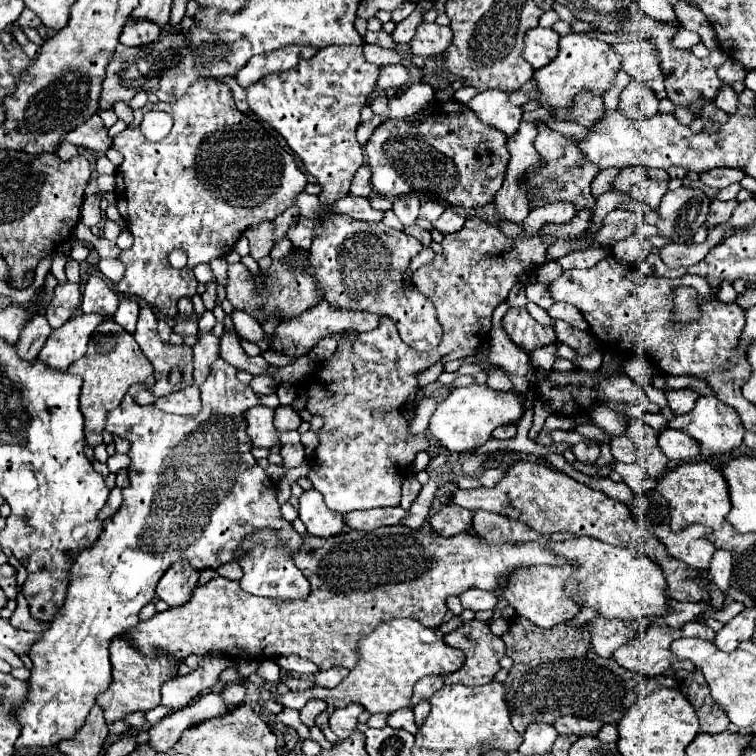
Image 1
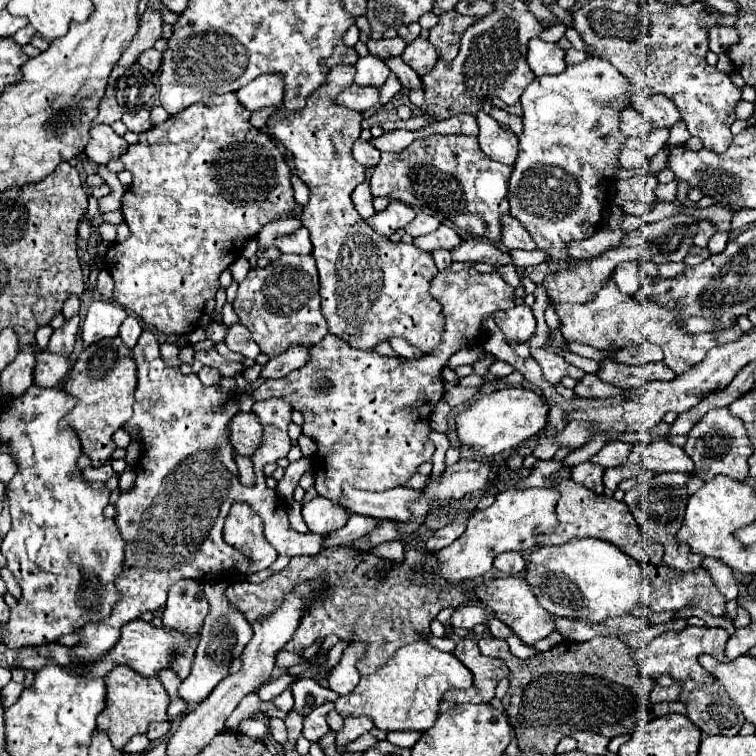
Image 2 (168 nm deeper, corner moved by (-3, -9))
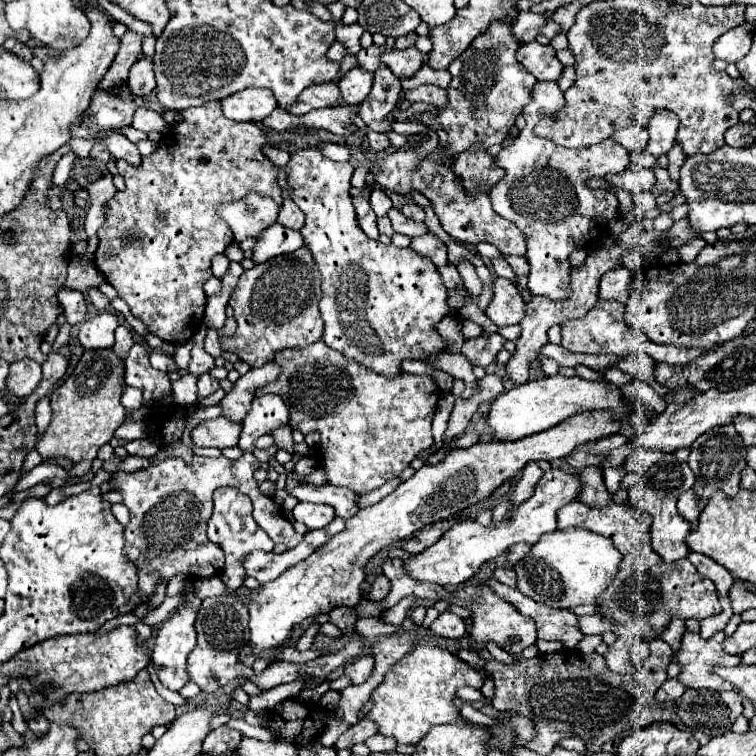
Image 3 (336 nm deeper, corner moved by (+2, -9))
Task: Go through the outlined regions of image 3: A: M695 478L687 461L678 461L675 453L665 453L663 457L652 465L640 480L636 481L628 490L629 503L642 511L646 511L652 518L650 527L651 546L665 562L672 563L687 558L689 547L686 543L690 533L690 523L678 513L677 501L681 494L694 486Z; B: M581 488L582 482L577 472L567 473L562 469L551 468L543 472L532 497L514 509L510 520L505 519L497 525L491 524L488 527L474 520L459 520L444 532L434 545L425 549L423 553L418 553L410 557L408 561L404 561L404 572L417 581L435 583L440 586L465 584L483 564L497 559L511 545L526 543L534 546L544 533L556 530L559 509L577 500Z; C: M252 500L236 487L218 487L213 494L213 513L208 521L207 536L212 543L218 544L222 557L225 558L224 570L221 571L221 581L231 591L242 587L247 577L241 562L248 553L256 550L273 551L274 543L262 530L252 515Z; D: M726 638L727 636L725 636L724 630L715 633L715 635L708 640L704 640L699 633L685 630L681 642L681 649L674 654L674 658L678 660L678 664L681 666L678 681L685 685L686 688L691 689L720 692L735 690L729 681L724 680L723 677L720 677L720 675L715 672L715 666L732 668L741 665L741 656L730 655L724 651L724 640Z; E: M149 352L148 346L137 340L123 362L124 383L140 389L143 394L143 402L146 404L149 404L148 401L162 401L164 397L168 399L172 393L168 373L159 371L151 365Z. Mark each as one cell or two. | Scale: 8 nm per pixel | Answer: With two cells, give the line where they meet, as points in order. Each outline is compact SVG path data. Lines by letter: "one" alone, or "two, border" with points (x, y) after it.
A: one
B: one
C: one
D: one
E: one

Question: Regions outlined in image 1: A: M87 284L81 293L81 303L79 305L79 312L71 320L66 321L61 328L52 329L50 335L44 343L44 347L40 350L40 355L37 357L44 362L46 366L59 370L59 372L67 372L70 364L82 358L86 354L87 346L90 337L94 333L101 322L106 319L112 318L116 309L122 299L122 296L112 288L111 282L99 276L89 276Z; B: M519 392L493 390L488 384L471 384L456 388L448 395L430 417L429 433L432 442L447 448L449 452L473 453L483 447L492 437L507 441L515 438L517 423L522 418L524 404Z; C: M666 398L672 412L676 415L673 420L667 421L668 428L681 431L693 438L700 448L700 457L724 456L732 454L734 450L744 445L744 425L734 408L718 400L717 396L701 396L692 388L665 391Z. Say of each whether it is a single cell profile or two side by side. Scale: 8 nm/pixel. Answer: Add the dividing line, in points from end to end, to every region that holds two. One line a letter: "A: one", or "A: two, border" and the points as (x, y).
A: two, border (80, 313), (98, 313), (107, 318)
B: two, border (516, 424), (501, 425), (492, 433), (493, 436)
C: two, border (700, 397), (691, 409), (676, 416)

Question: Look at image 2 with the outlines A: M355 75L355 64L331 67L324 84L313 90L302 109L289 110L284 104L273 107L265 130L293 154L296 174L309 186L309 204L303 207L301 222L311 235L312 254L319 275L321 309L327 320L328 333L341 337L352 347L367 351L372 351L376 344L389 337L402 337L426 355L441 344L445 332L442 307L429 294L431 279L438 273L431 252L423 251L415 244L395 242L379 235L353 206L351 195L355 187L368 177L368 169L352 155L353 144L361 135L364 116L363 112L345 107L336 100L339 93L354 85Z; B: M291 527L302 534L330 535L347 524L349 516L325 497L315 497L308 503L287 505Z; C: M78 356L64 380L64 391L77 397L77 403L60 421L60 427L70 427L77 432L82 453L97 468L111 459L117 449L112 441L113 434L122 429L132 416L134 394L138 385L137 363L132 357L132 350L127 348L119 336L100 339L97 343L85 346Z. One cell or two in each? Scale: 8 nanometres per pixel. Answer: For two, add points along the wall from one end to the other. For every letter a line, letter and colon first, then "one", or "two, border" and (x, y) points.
A: one
B: two, border (302, 505), (301, 516), (309, 532)
C: one

